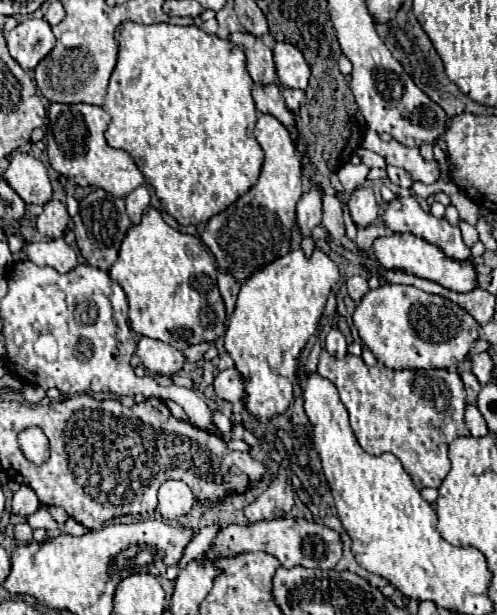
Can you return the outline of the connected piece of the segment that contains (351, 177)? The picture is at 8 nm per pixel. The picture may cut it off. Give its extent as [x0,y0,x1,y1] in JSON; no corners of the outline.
[337,164,369,192]

